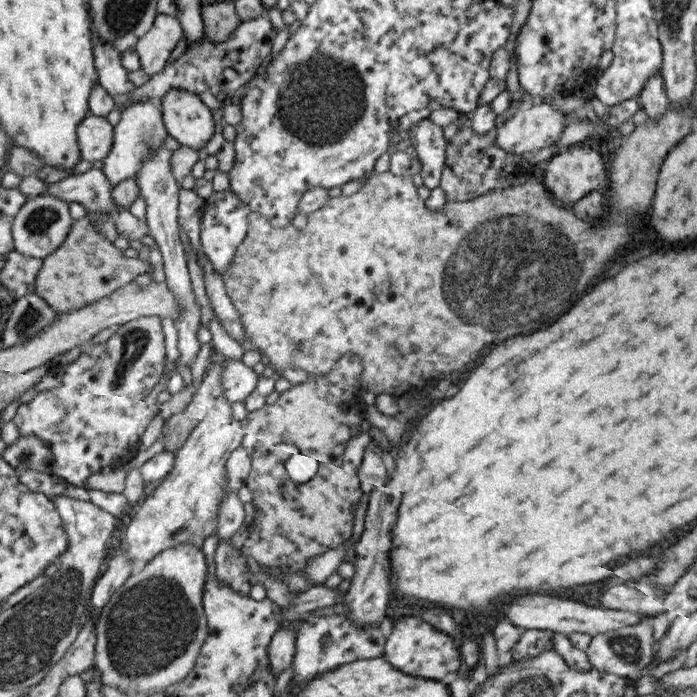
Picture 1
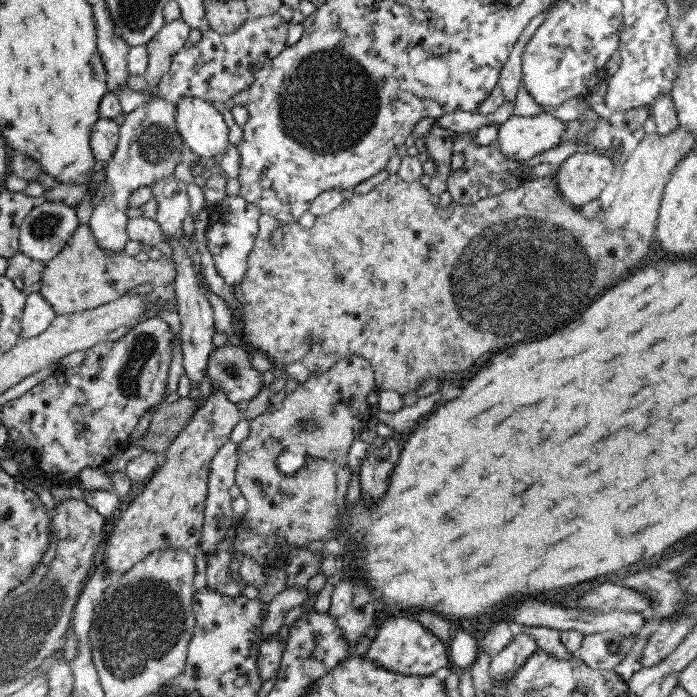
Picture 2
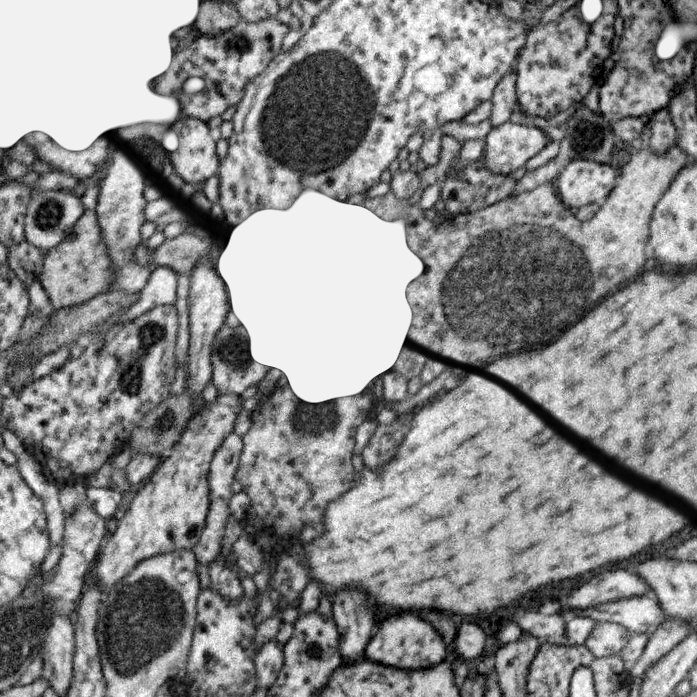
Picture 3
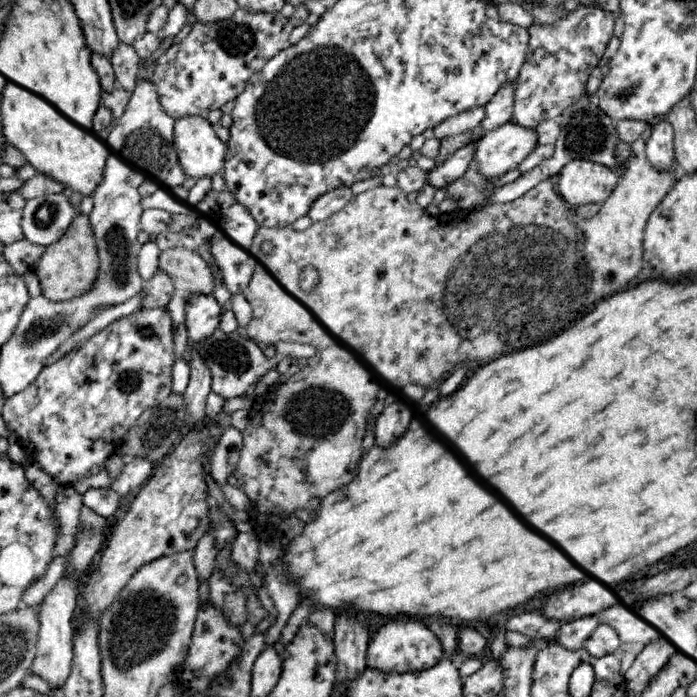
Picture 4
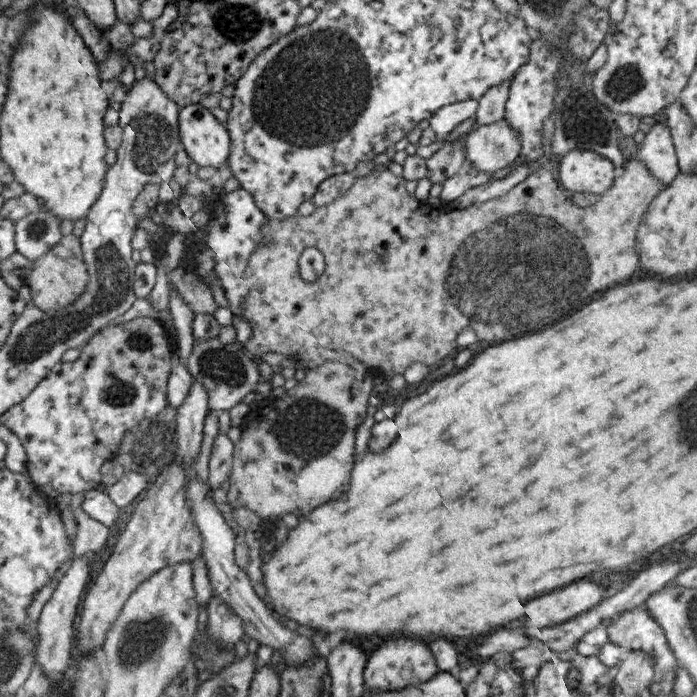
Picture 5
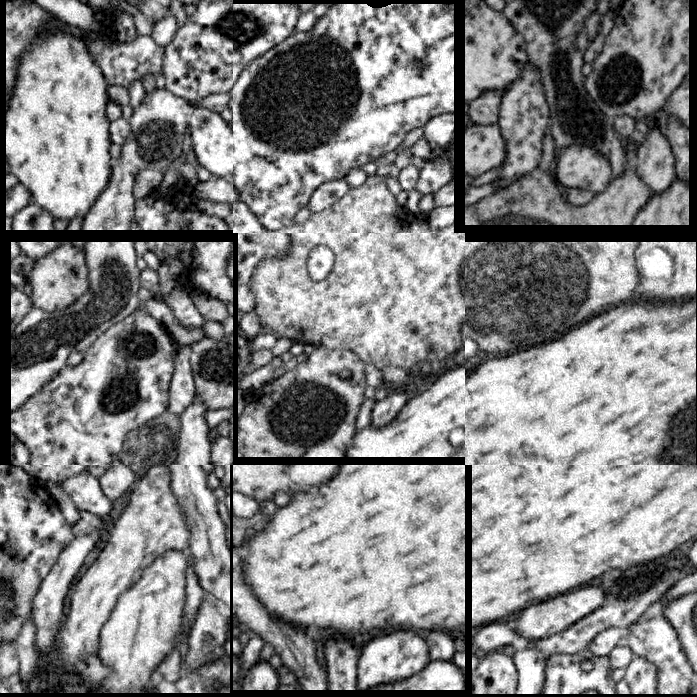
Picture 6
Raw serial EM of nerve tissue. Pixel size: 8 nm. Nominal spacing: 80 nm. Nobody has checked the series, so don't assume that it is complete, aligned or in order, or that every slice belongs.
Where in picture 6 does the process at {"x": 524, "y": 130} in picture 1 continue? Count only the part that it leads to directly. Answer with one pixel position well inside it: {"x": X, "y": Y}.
{"x": 481, "y": 148}

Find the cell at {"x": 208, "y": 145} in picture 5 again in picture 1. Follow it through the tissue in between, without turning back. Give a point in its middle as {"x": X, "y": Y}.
{"x": 193, "y": 125}

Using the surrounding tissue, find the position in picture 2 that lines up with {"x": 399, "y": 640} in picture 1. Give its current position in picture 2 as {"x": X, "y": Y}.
{"x": 390, "y": 637}

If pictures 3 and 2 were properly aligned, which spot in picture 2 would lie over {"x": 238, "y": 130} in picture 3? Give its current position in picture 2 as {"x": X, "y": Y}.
{"x": 249, "y": 114}

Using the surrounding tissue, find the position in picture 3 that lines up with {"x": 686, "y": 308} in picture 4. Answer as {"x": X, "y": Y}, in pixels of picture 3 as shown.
{"x": 686, "y": 310}

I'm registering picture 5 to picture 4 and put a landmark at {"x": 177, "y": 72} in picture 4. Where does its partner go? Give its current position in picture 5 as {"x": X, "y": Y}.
{"x": 180, "y": 57}

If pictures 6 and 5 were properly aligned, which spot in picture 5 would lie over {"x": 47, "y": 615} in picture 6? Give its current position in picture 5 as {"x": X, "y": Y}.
{"x": 54, "y": 626}

